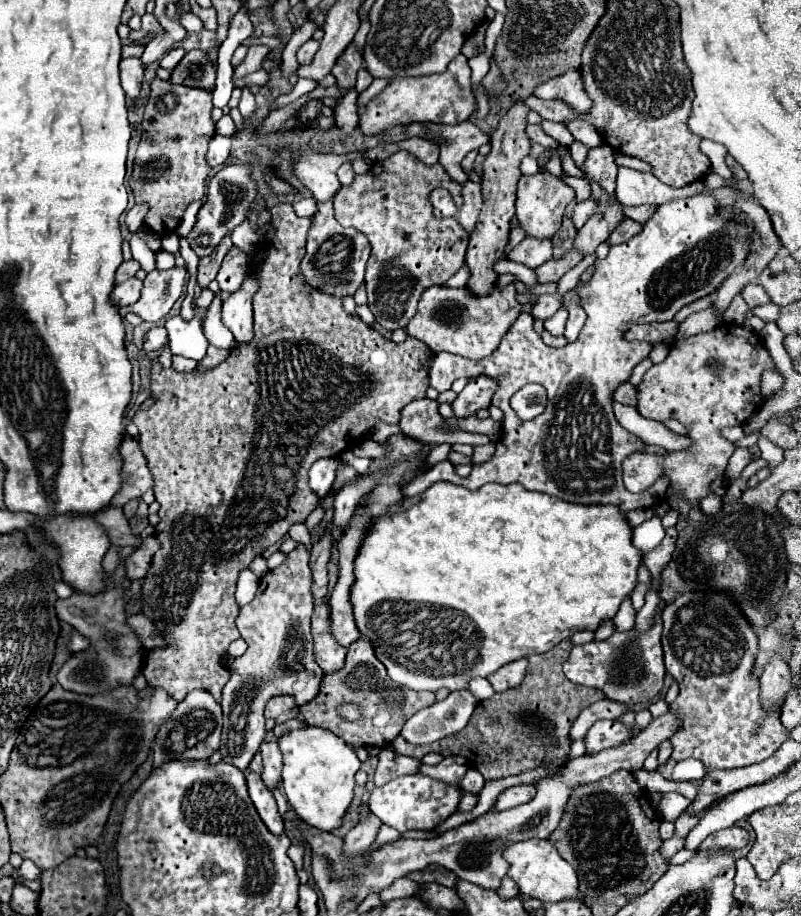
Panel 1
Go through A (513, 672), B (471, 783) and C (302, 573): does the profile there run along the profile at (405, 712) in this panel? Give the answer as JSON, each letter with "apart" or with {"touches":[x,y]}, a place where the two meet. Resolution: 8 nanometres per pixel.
{"A":"apart","B":"apart","C":{"touches":[315,694]}}

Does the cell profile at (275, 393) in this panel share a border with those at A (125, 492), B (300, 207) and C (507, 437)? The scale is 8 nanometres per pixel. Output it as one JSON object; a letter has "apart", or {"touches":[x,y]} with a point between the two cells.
{"A":{"touches":[146,462]},"B":{"touches":[297,214]},"C":{"touches":[427,380]}}

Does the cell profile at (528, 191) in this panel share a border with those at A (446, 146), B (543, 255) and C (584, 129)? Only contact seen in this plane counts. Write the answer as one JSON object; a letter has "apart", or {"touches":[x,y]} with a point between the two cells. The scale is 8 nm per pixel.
{"A":"apart","B":{"touches":[537,238]},"C":"apart"}

